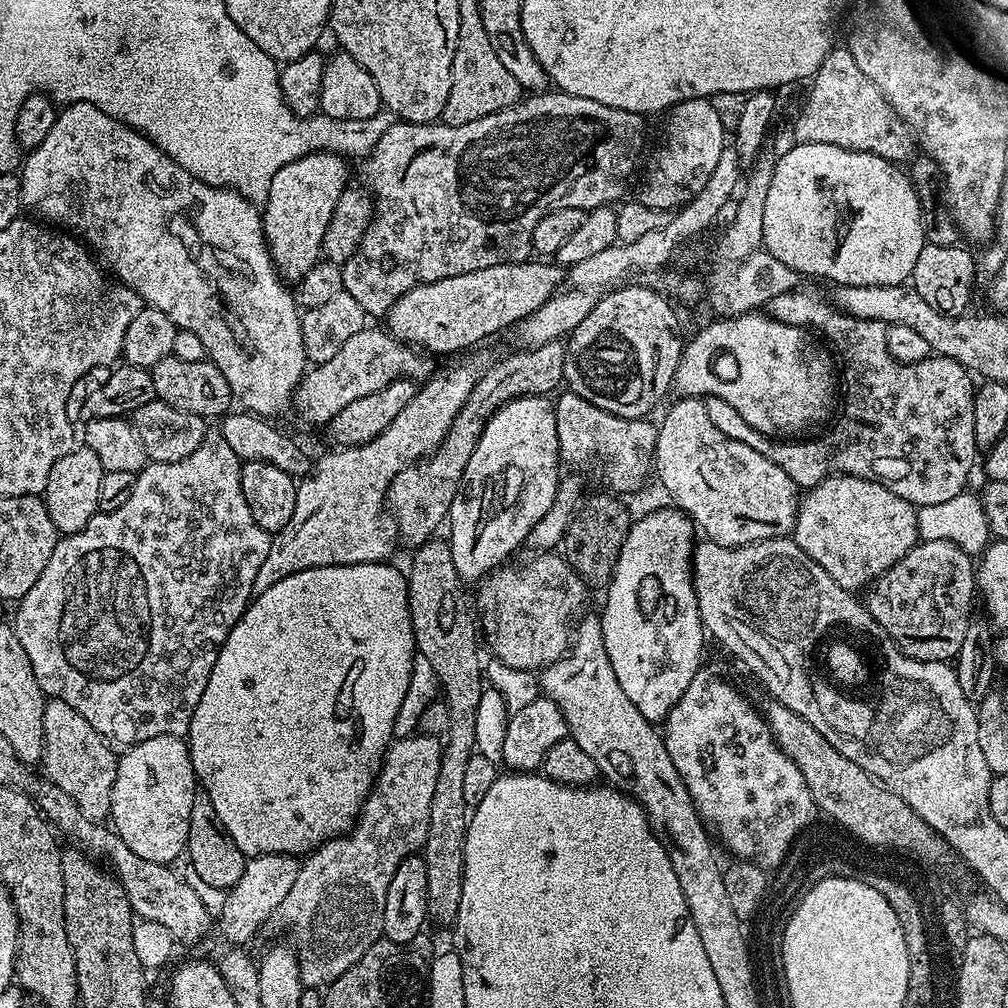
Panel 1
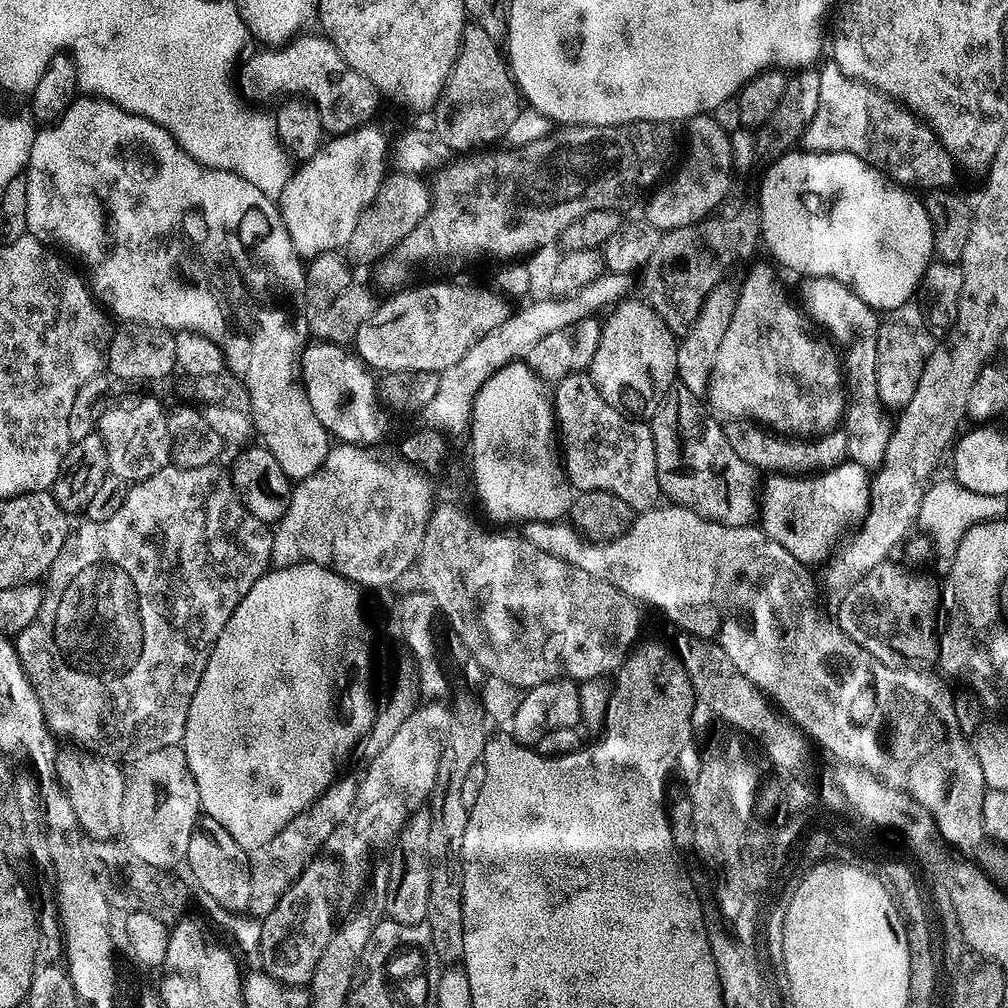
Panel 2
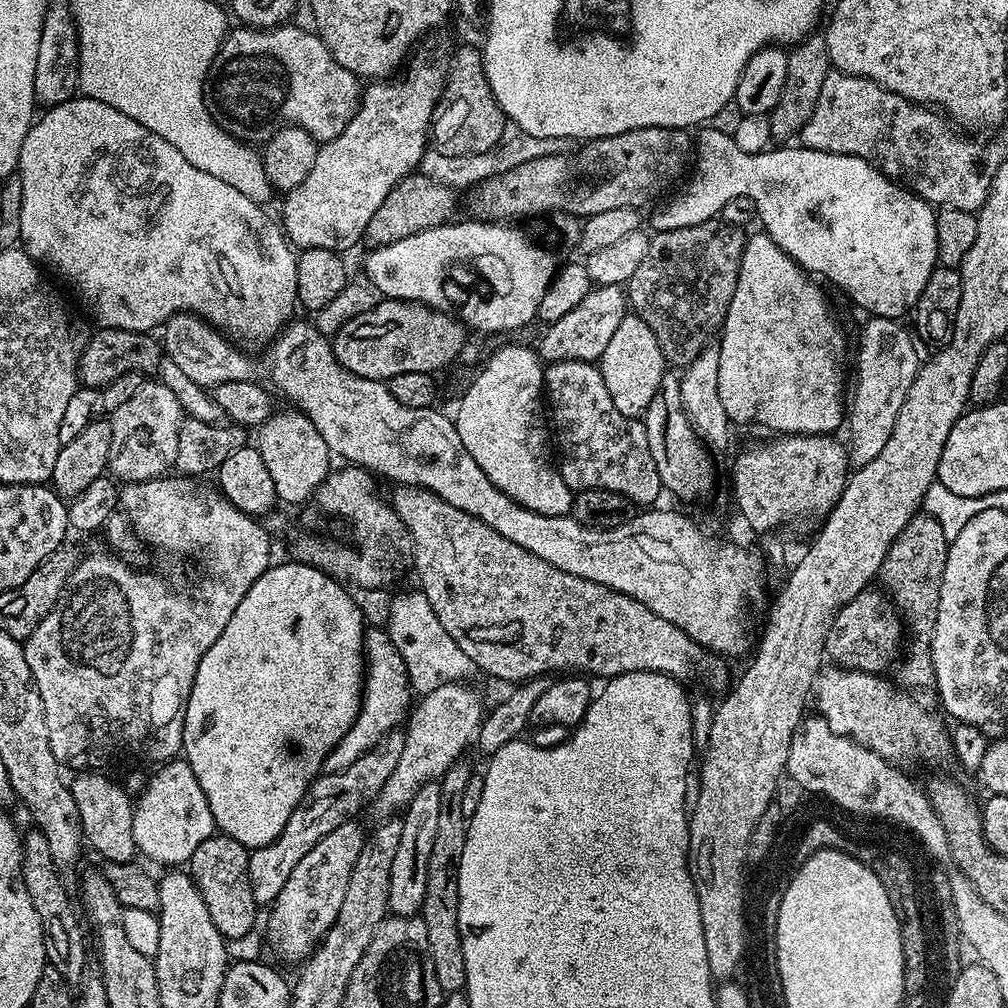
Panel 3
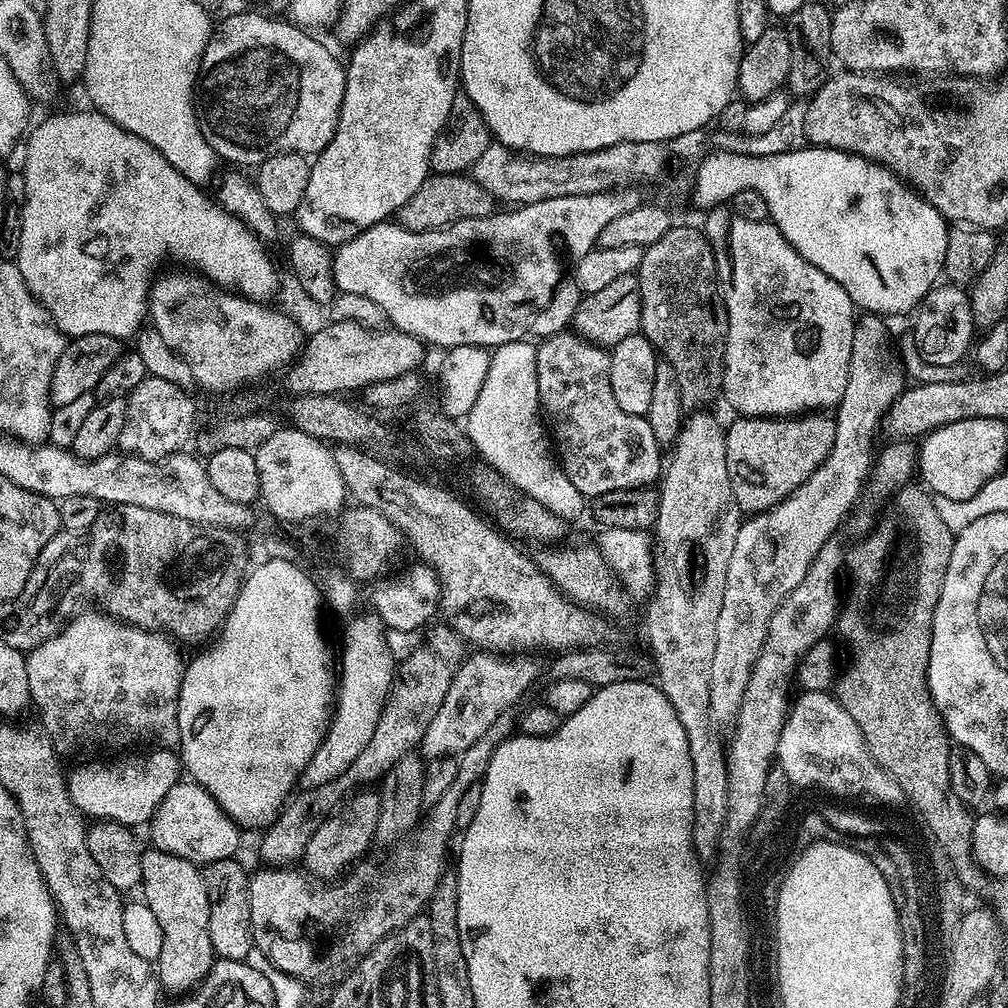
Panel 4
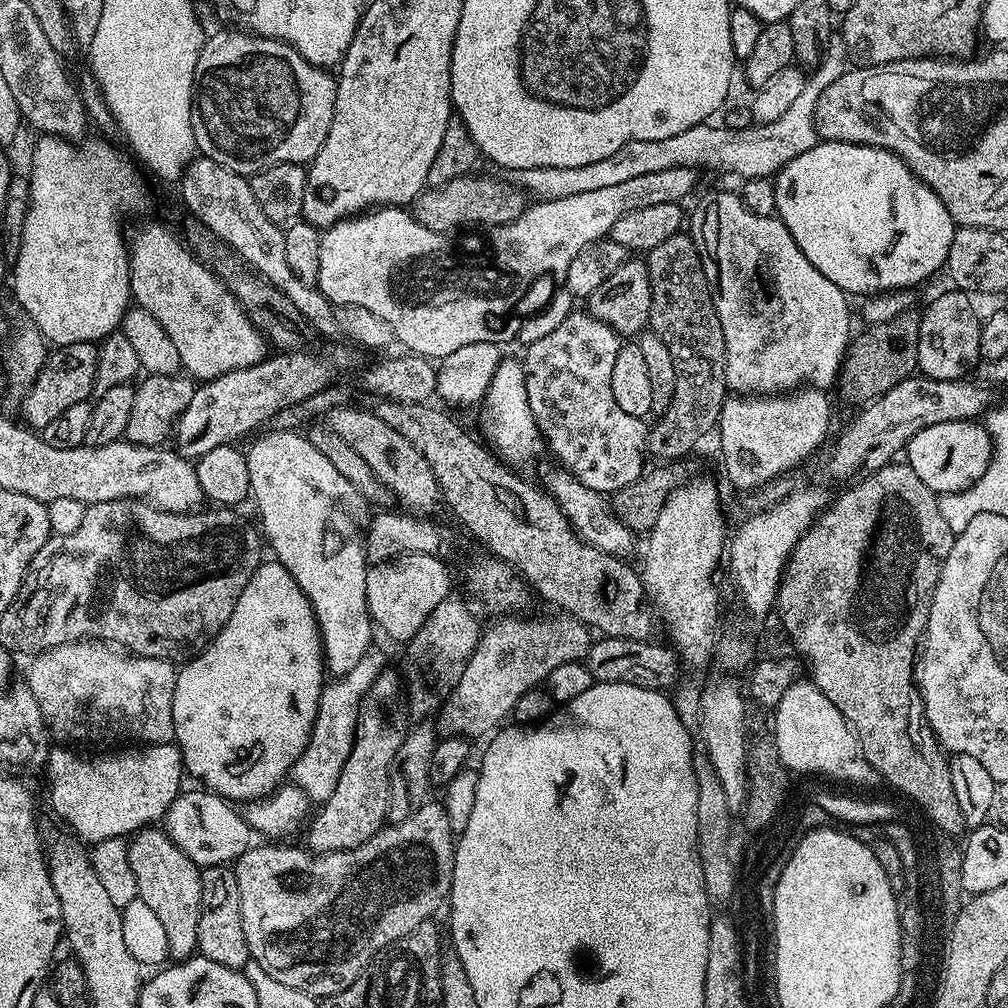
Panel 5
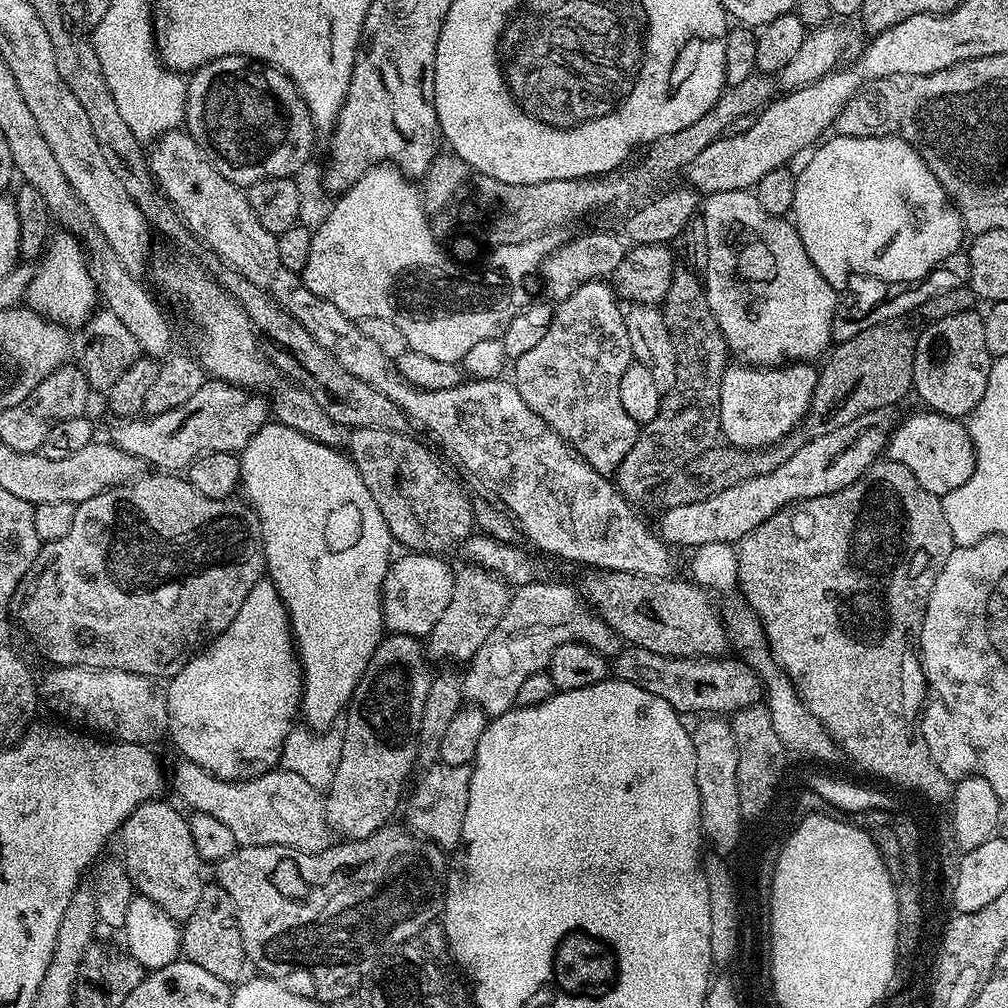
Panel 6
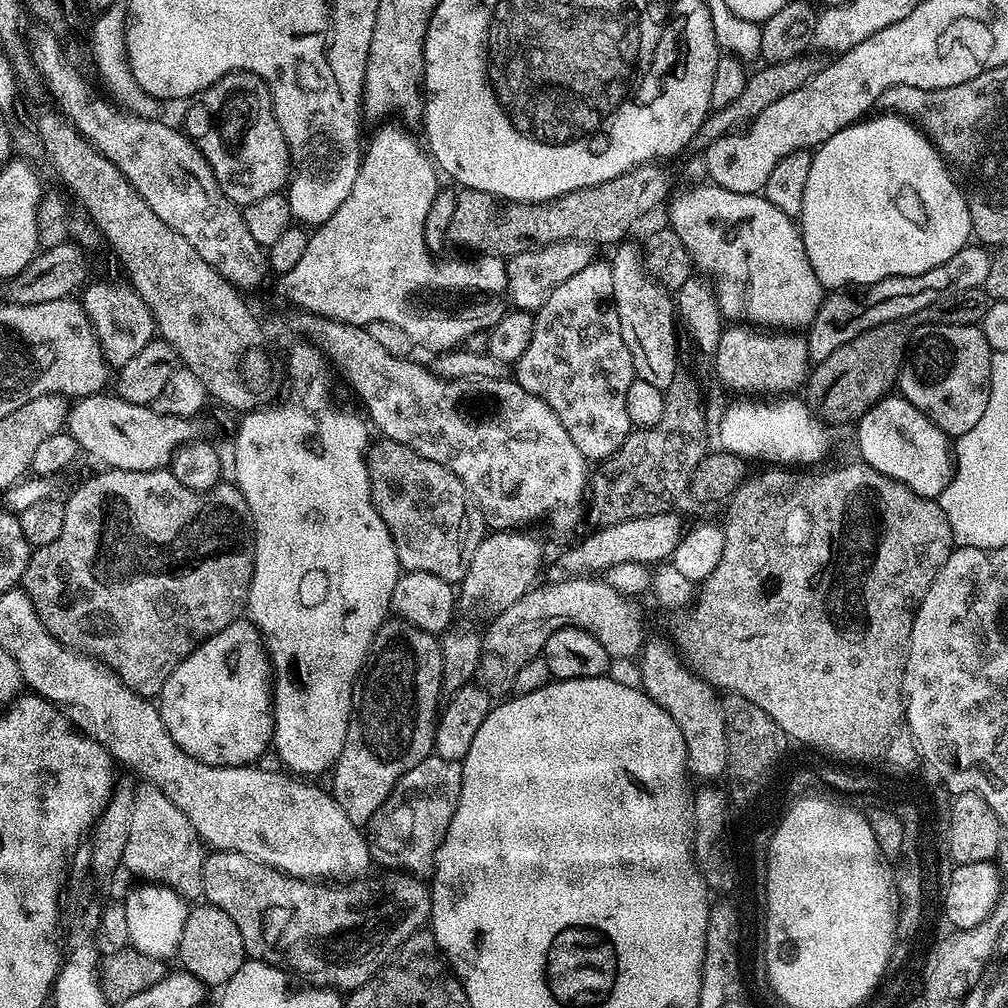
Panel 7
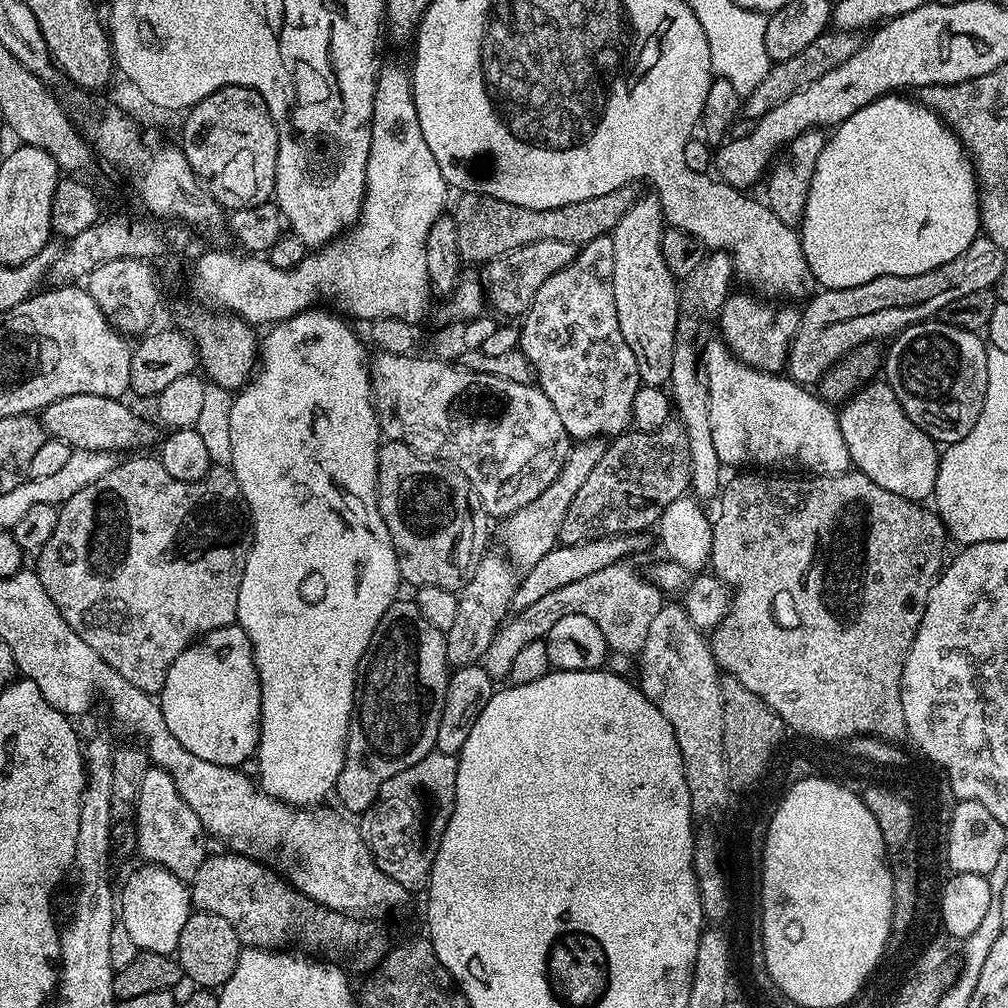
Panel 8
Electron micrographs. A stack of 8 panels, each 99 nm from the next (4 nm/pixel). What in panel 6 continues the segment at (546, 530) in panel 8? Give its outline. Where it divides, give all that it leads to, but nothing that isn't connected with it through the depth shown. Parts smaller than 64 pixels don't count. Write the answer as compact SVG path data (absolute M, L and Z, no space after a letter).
M464 566L464 569L459 569L454 578L454 594L450 594L446 611L442 613L442 618L438 618L434 630L430 630L426 638L427 655L433 661L471 660L474 654L478 654L482 642L490 638L490 630L498 626L502 614L508 608L509 599L509 585L493 572L475 566Z

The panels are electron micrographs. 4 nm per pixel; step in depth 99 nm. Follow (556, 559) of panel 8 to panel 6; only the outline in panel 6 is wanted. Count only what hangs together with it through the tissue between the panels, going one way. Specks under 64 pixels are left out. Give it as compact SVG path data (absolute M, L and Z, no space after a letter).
M872 411L846 426L838 426L838 430L830 430L830 434L806 442L802 450L786 458L778 470L770 470L770 474L738 482L738 486L730 486L730 490L722 490L722 494L714 494L714 498L702 502L663 509L659 513L659 538L669 546L682 544L687 550L695 550L710 542L735 545L780 508L787 508L800 500L834 494L850 486L872 463L881 459L892 428L892 422L886 417L885 411Z

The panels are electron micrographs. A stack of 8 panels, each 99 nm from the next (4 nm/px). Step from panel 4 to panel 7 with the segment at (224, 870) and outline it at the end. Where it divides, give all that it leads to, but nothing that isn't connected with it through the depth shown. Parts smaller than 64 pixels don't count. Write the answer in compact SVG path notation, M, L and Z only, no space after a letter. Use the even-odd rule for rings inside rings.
M200 902L189 911L186 926L182 926L182 942L178 953L179 967L198 978L205 986L223 986L238 974L246 959L242 934L234 926L234 918L218 906ZM197 907L197 908L196 908Z

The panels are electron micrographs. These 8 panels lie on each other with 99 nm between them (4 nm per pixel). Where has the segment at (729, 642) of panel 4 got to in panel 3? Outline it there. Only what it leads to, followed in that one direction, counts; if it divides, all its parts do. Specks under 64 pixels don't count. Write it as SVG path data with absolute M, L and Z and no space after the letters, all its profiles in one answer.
M874 315L867 319L860 332L860 349L856 352L856 393L853 396L851 393L846 408L848 459L856 468L866 466L881 453L922 363L922 356L916 353L913 333L908 333L899 319Z

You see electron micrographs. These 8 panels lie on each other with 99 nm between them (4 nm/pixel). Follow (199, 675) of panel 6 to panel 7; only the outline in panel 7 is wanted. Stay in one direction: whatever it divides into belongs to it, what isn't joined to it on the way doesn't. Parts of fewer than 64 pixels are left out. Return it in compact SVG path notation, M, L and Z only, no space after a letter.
M241 618L230 622L226 630L206 638L206 642L192 651L185 660L166 678L158 697L158 707L170 738L186 750L198 762L227 764L230 768L252 766L264 751L269 751L274 740L272 719L273 689L270 687L270 661L261 632L251 619Z

